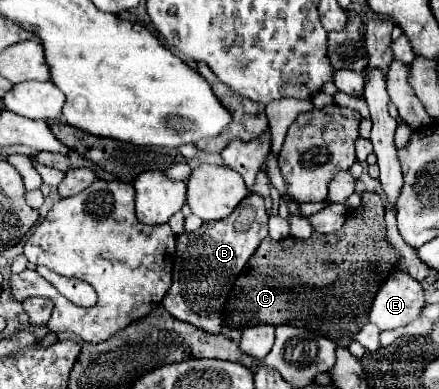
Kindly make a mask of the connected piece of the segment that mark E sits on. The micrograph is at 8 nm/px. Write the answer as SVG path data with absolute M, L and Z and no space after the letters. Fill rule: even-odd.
M393 270L381 282L369 310L369 322L393 330L417 320L423 308L423 288L403 270Z

